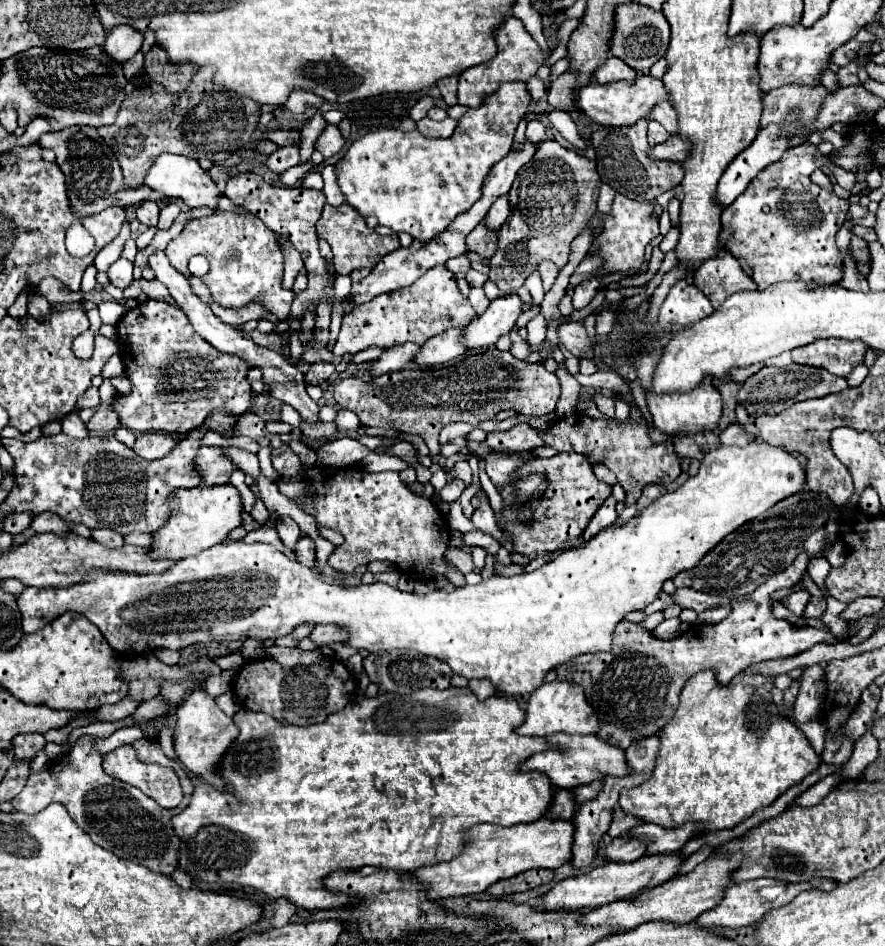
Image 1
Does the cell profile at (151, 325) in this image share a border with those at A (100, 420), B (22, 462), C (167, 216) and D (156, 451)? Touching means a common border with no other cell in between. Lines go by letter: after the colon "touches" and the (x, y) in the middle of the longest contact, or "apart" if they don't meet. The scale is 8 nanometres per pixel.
A: touches (117, 414)
B: touches (190, 431)
C: apart
D: touches (160, 432)

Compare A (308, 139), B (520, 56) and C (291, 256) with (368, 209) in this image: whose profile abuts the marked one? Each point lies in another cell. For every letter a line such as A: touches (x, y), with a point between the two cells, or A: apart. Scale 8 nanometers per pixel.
A: apart
B: touches (496, 89)
C: apart

